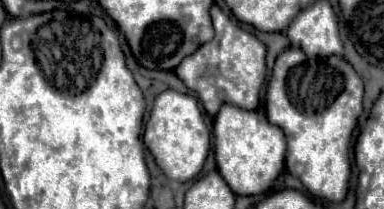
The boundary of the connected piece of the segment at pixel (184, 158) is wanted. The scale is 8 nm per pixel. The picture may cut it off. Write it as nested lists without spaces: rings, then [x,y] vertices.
[[[167,89],[155,97],[143,141],[151,155],[155,157],[157,167],[173,181],[189,181],[201,169],[209,153],[209,131],[203,123],[199,103],[193,95],[185,95],[173,89]]]

